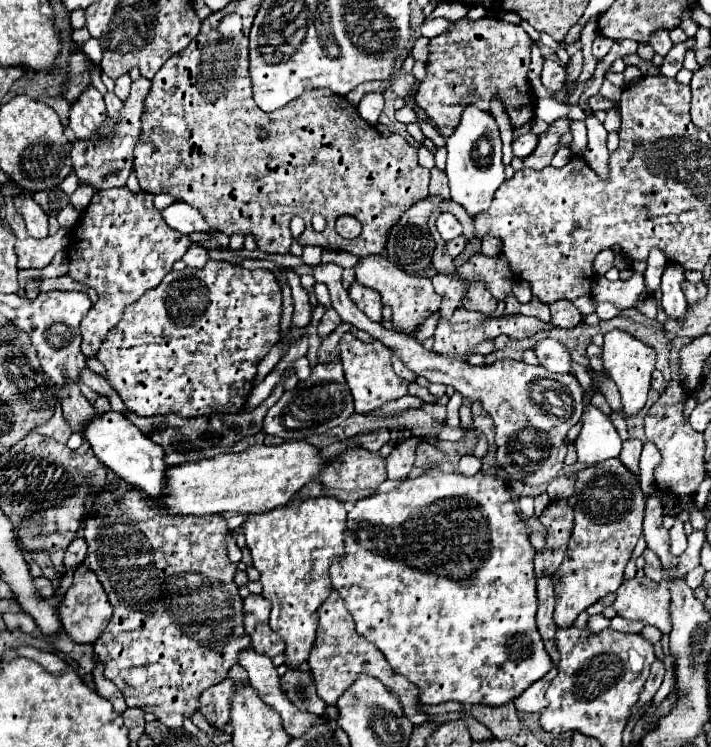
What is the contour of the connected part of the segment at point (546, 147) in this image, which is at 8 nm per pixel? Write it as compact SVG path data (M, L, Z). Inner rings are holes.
M560 118L554 124L550 124L548 130L540 134L540 142L538 142L536 150L528 158L524 158L524 168L542 170L542 168L550 166L550 160L554 158L558 148L572 144L570 124L572 124L570 118Z

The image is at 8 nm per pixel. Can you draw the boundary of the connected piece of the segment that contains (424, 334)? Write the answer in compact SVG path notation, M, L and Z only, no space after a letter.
M436 312L434 316L430 316L430 318L422 324L422 326L420 326L420 330L418 330L418 334L414 334L414 338L416 338L418 342L424 342L426 338L434 336L434 330L436 330L438 320L440 320L440 312Z

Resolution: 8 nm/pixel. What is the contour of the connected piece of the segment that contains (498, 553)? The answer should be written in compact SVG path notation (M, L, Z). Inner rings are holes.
M430 468L422 476L402 480L390 492L378 492L364 500L358 500L354 508L348 512L348 532L346 532L346 552L338 564L330 568L332 586L340 592L346 608L354 616L356 632L370 640L390 662L390 666L414 682L422 692L422 704L442 704L448 700L462 704L490 704L502 706L522 694L528 686L540 680L550 668L552 660L544 650L542 638L536 628L536 574L534 574L534 556L536 550L530 544L530 530L516 514L516 506L512 502L508 484L498 476L486 476L482 472L474 476L464 476L458 472L442 472L438 468Z

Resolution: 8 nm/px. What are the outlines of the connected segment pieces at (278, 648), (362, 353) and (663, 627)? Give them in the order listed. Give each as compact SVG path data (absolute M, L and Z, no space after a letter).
M250 594L244 600L244 626L246 634L252 638L254 650L258 654L274 658L278 654L284 654L286 644L268 626L268 616L270 616L270 602L266 598Z
M346 332L344 338L340 340L340 350L342 350L346 382L352 390L354 408L358 414L376 410L382 404L408 394L408 382L394 374L394 370L390 368L390 350L384 344L378 344L378 340L366 344L366 342L360 342L358 338L354 338L350 332Z
M648 578L626 580L616 592L614 608L622 618L652 624L662 634L670 632L668 580L662 580L658 584Z

